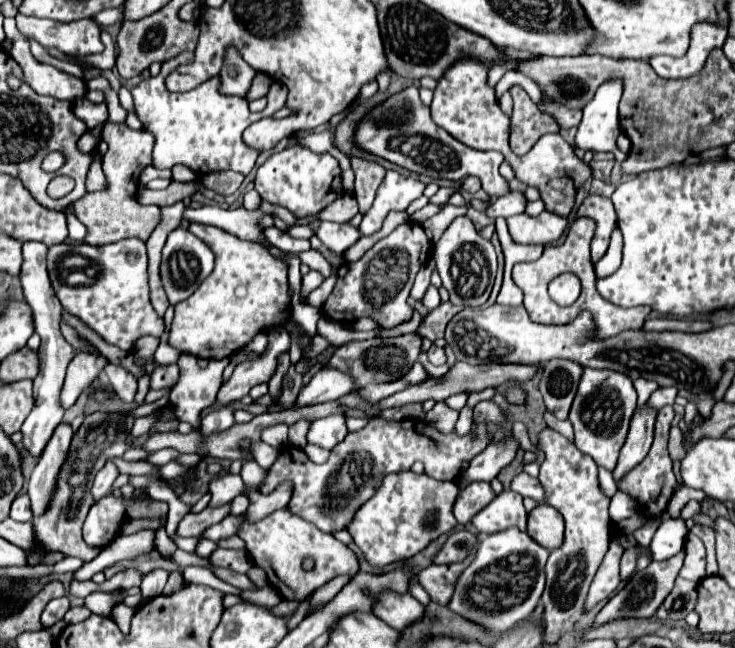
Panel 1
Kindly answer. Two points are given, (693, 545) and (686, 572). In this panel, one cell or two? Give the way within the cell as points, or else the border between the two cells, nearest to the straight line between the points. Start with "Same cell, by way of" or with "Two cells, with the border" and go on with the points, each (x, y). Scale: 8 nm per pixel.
Same cell, by way of (694, 561)

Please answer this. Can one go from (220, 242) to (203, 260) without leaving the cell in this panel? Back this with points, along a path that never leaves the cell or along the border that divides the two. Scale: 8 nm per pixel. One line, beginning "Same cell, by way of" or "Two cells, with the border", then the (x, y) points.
Two cells, with the border (175, 307), (195, 293), (195, 290), (212, 274), (215, 265), (213, 249), (204, 240), (197, 238), (192, 232), (189, 232), (189, 229)

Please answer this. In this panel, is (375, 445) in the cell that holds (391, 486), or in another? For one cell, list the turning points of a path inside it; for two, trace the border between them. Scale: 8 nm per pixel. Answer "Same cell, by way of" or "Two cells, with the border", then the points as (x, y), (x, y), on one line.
Two cells, with the border (351, 523), (355, 512), (369, 498), (373, 497), (375, 490), (379, 489), (383, 478), (386, 478), (387, 474), (411, 469)

